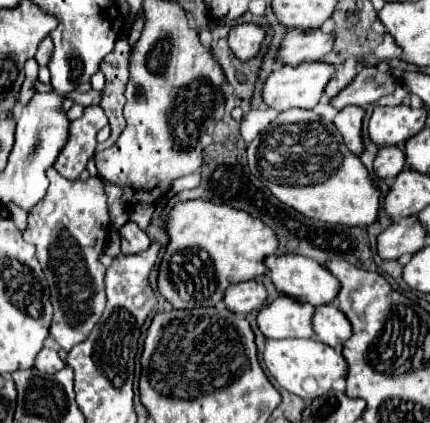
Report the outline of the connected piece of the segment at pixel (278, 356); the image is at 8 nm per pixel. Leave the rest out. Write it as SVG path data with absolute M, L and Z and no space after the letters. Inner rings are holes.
M267 339L263 361L275 381L293 395L299 395L307 401L327 393L333 381L345 377L347 361L333 347L323 345L319 339Z

